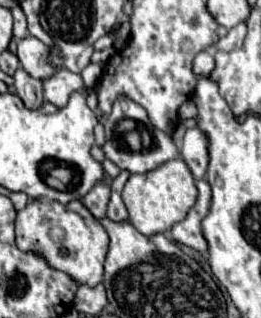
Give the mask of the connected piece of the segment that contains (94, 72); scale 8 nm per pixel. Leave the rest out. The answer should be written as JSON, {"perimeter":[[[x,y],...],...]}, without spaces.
{"perimeter":[[[91,62],[91,64],[81,72],[81,76],[83,76],[83,82],[85,82],[87,88],[95,88],[95,86],[99,84],[101,76],[103,76],[103,64],[101,64],[101,62],[99,62],[99,64]]]}

